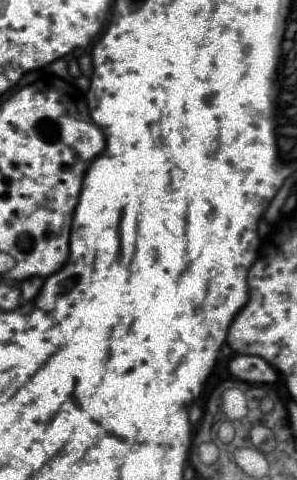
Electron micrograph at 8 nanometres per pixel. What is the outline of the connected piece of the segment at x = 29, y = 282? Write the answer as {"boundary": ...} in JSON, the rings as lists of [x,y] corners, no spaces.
{"boundary":[[[31,277],[31,279],[25,279],[21,283],[21,295],[25,301],[33,301],[37,297],[37,293],[41,291],[43,287],[43,279],[41,277]]]}

